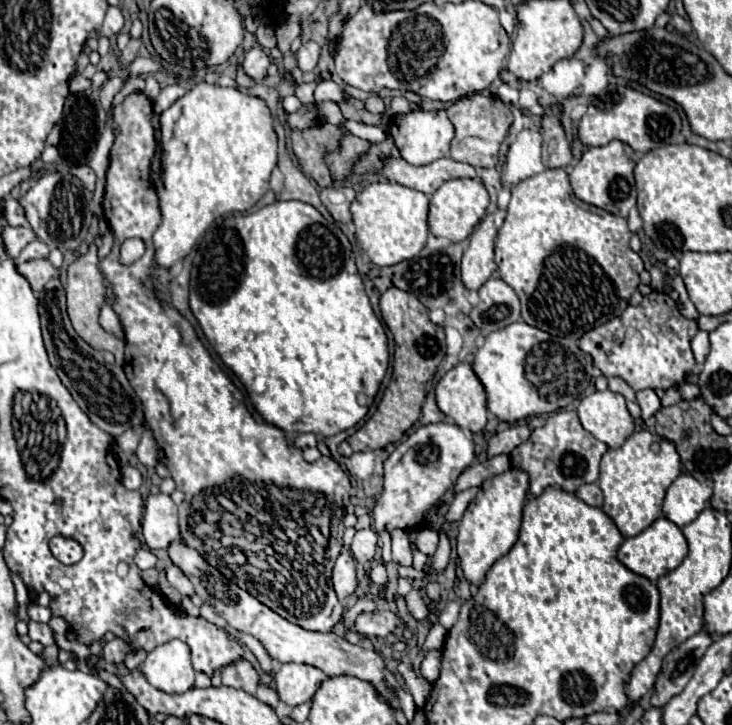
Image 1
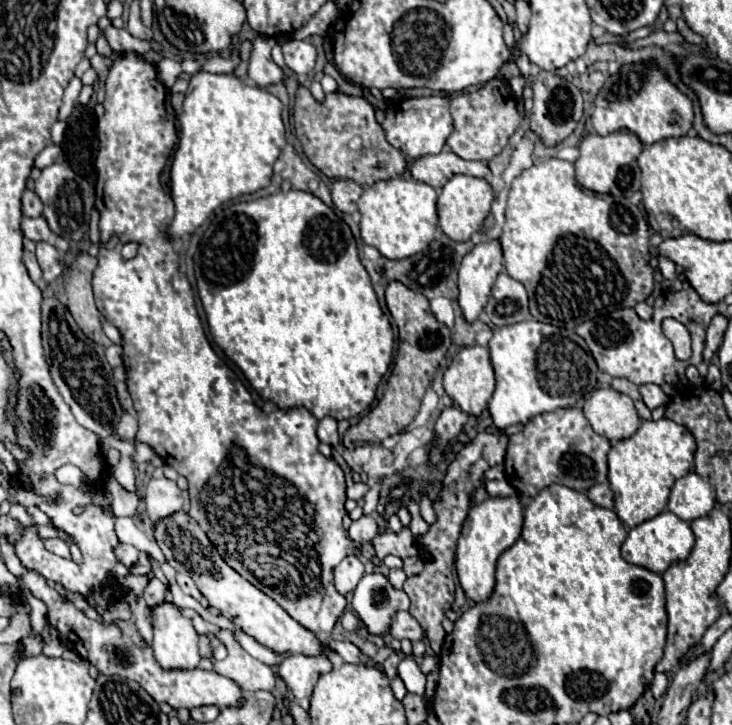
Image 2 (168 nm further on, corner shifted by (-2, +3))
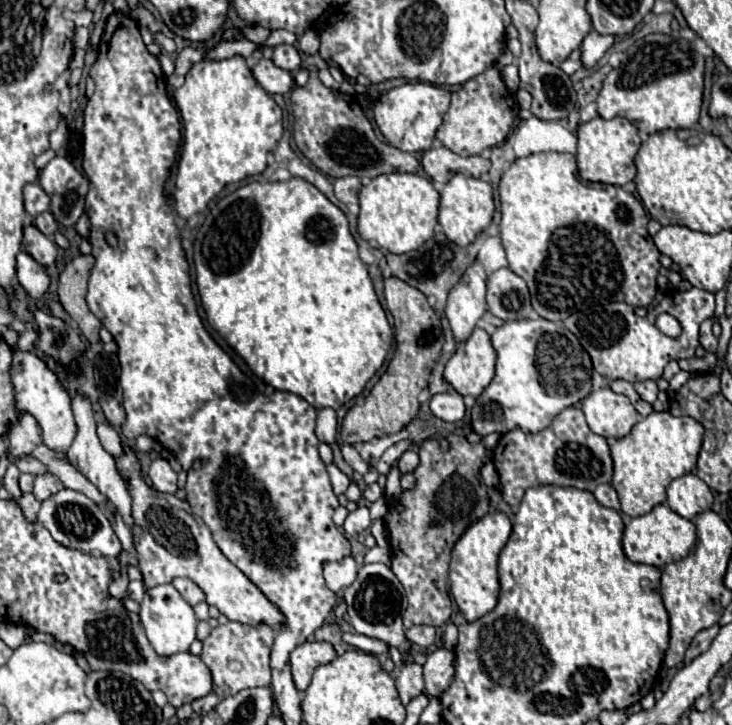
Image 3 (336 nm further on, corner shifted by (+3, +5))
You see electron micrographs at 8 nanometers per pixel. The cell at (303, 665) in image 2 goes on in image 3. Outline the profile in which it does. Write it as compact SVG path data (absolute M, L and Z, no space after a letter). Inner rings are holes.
M305 641L291 653L293 681L299 691L305 691L311 683L311 675L319 665L325 665L337 657L335 649L327 641Z

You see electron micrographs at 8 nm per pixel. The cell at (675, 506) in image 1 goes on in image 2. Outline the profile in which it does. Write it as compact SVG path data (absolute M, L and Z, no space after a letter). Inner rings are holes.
M694 471L680 477L674 483L668 499L668 511L672 511L686 523L708 515L714 505L716 505L716 489L708 479L696 475Z

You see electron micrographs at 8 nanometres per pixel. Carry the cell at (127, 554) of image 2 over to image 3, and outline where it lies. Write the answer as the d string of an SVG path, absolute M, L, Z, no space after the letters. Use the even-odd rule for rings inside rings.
M61 489L49 499L41 503L41 509L37 513L37 521L51 533L51 537L69 549L77 549L83 553L93 553L93 555L107 555L107 557L117 557L121 553L121 541L117 539L109 519L105 513L99 509L95 501L85 497L79 491L73 489Z

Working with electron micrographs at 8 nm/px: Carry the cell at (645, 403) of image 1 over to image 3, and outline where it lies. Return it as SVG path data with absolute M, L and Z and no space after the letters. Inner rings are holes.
M641 381L641 383L635 383L635 391L641 395L643 401L647 403L653 403L657 399L657 385L655 381Z

